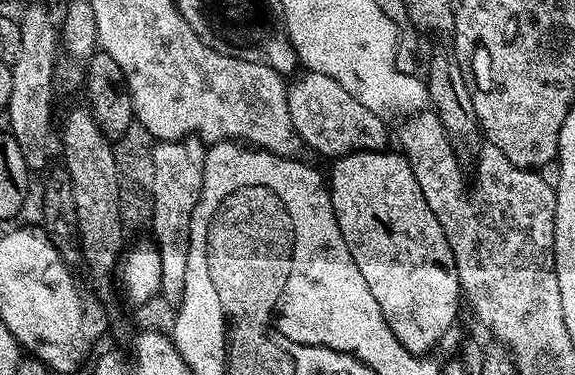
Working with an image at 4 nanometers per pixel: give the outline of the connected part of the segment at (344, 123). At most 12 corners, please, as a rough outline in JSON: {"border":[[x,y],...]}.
{"border":[[306,70],[286,93],[307,149],[381,152],[387,121],[340,82]]}

